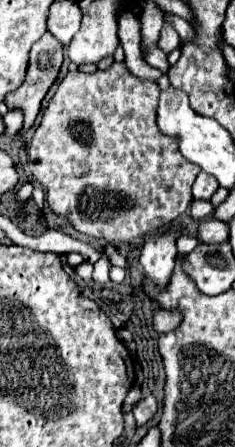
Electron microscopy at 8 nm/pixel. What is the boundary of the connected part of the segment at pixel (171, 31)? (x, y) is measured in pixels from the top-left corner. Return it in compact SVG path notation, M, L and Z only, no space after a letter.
M164 23L162 33L160 33L160 39L158 39L158 45L160 45L160 49L166 51L166 53L174 51L174 49L180 45L180 37L178 37L176 29L174 29L170 23Z

